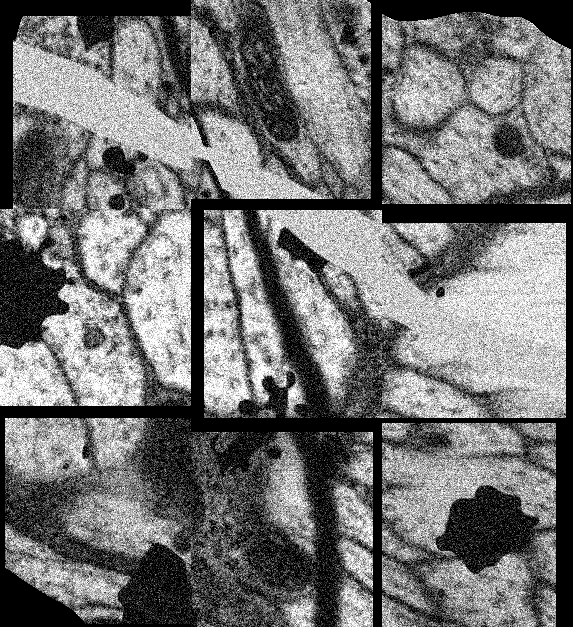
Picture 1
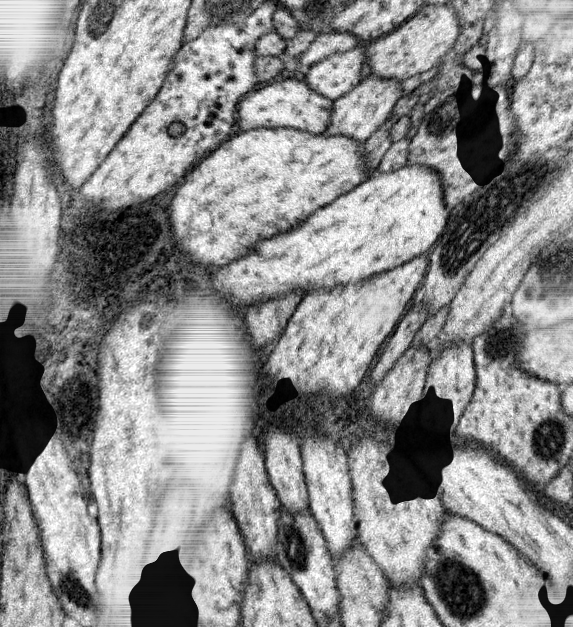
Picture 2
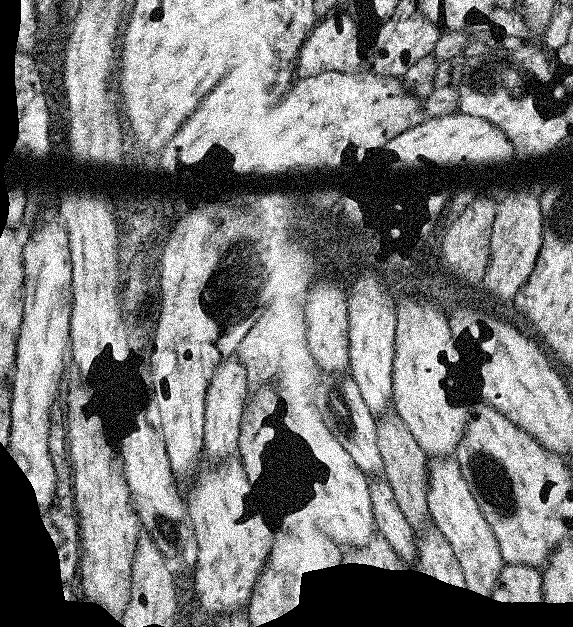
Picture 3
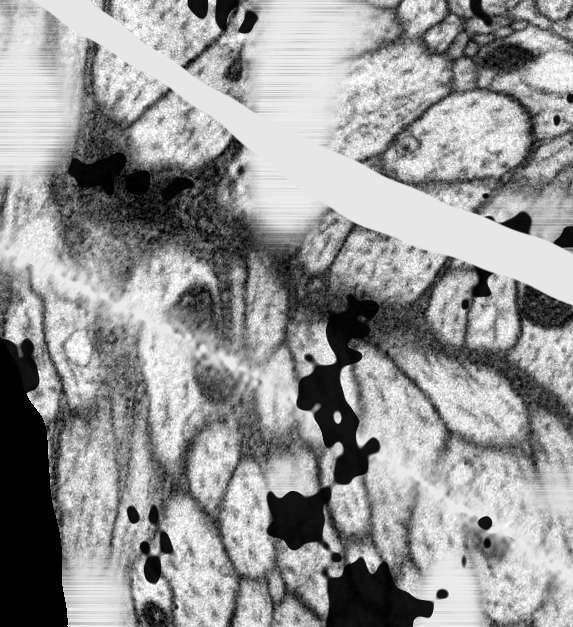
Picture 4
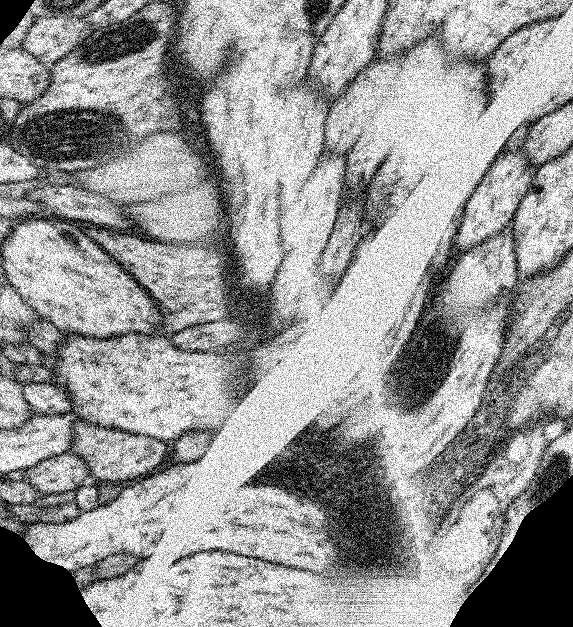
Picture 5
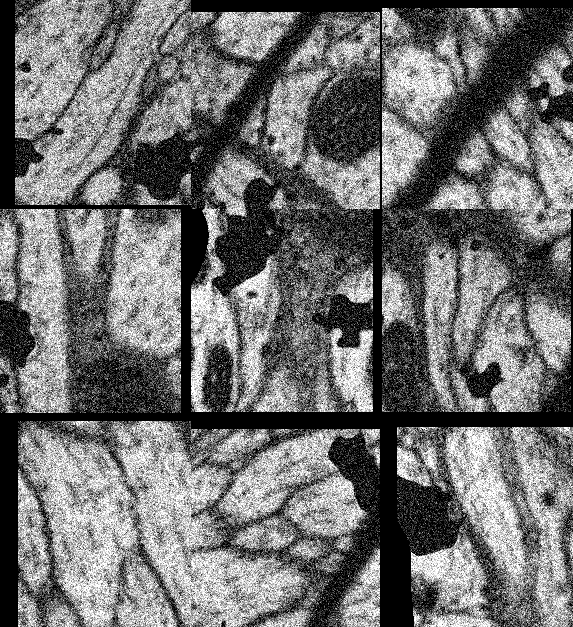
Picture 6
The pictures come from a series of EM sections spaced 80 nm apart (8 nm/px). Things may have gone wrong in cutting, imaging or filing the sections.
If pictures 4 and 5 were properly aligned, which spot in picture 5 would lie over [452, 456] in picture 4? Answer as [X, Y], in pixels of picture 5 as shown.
[287, 51]

